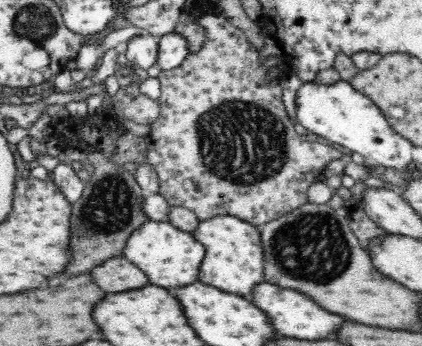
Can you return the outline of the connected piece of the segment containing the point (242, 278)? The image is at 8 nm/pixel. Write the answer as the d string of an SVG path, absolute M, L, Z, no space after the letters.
M216 216L200 221L193 232L206 246L206 259L200 269L200 281L236 295L252 295L254 287L266 281L265 249L260 228L234 216Z

